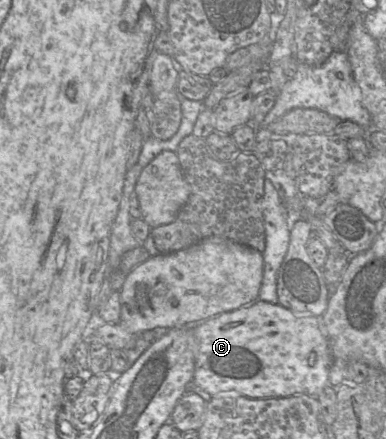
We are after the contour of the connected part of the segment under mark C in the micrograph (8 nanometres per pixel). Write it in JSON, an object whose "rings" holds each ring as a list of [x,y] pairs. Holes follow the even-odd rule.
{"rings":[[[256,299],[247,305],[231,312],[224,312],[207,319],[193,326],[195,336],[195,371],[194,381],[196,384],[211,397],[226,394],[228,391],[236,391],[241,395],[252,398],[283,398],[294,395],[308,395],[317,397],[321,390],[329,384],[329,372],[331,368],[331,350],[328,339],[325,335],[322,317],[312,315],[296,315],[291,310],[282,305],[272,304],[260,299]],[[310,353],[316,353],[316,361],[314,365],[309,365],[308,358]]]}

